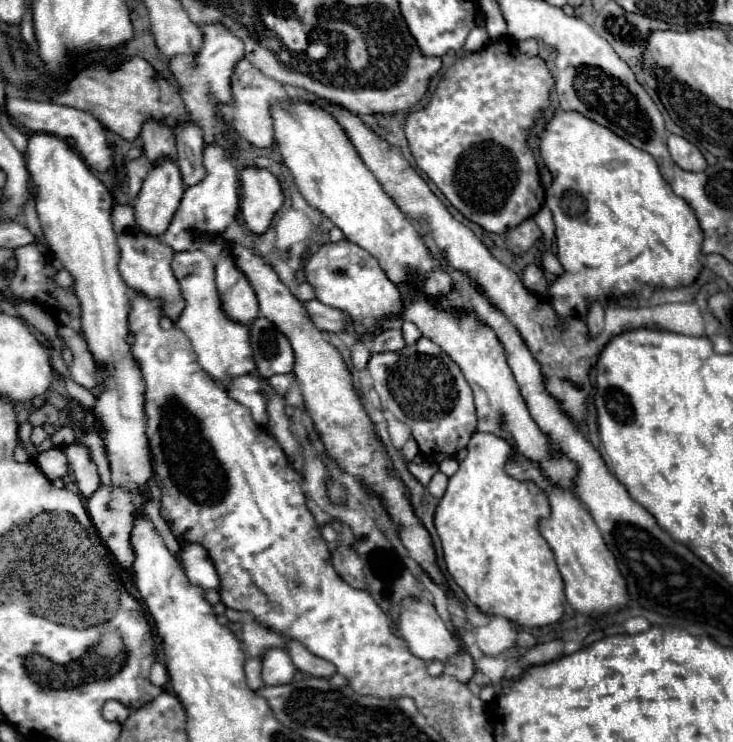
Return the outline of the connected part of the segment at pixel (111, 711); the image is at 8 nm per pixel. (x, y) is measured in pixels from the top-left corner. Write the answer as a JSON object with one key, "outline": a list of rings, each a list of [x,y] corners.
{"outline":[[[107,701],[107,703],[103,705],[103,717],[105,717],[107,721],[125,723],[127,715],[129,715],[129,707],[125,707],[125,705],[119,703],[119,701]]]}

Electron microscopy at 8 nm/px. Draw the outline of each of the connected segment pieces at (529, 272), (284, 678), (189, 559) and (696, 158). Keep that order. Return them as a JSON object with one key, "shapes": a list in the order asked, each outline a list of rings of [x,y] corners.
{"shapes":[[[[527,265],[523,269],[523,285],[533,293],[533,295],[547,295],[547,279],[543,275],[543,269],[539,265]]],[[[269,649],[263,655],[263,681],[265,685],[285,685],[291,683],[295,675],[295,665],[283,649]]],[[[193,543],[193,545],[185,545],[181,549],[181,561],[183,561],[183,569],[187,579],[201,587],[201,589],[219,589],[219,575],[211,563],[211,559],[207,557],[207,551]]],[[[669,135],[669,153],[673,157],[673,161],[685,169],[685,171],[705,171],[707,161],[701,155],[701,151],[689,143],[687,139],[679,137],[679,135]]]]}

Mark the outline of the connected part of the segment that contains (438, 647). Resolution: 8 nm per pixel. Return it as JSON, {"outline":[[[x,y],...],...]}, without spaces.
{"outline":[[[411,599],[401,613],[399,631],[411,653],[425,663],[447,663],[453,655],[465,649],[465,643],[447,629],[435,607],[423,605],[419,599]]]}

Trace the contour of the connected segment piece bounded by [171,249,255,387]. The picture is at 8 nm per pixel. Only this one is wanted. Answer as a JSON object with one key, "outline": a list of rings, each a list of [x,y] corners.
{"outline":[[[191,249],[189,253],[175,253],[173,255],[173,273],[181,283],[187,307],[181,313],[179,321],[175,323],[177,329],[181,329],[195,353],[199,365],[209,373],[211,379],[227,387],[235,375],[247,375],[255,369],[255,361],[251,359],[251,345],[249,345],[249,327],[231,321],[219,299],[219,291],[215,287],[215,263],[199,249]]]}

